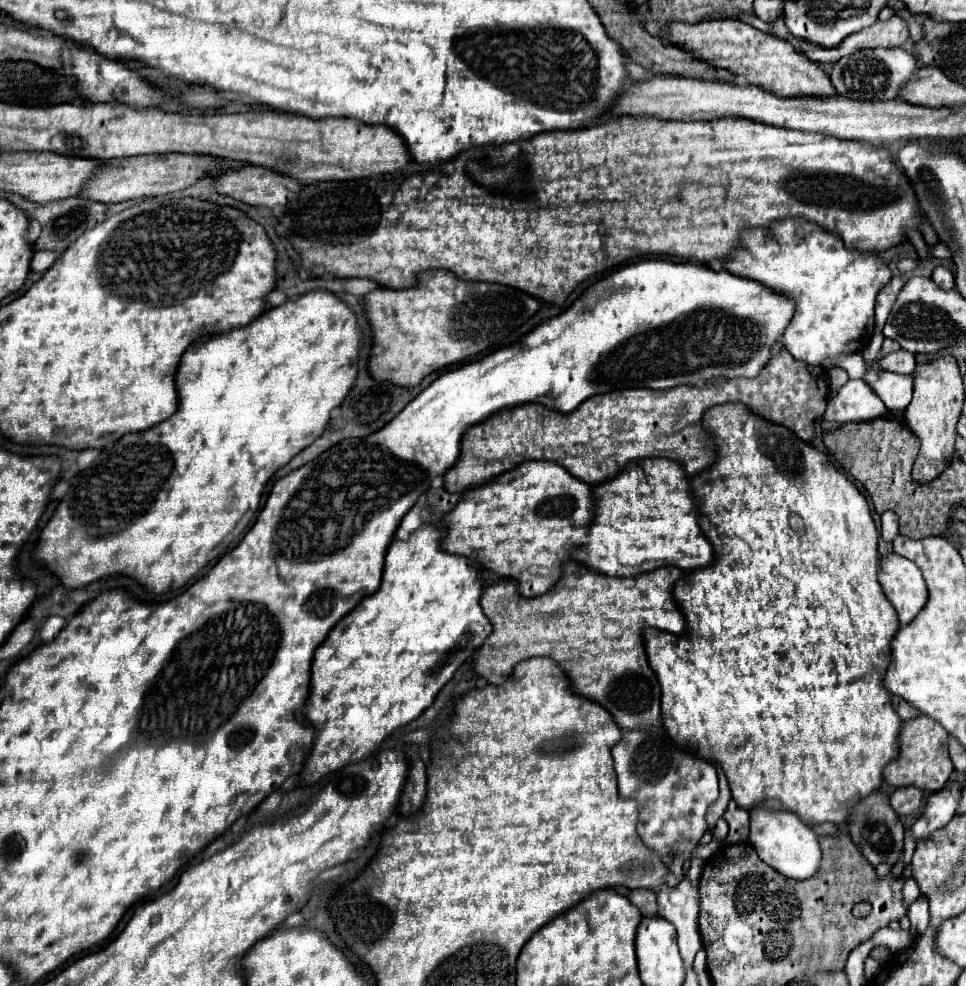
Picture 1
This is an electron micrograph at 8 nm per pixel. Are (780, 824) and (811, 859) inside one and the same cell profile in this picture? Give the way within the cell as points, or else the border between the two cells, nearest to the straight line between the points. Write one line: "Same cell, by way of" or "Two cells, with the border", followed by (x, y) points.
Same cell, by way of (790, 841)

